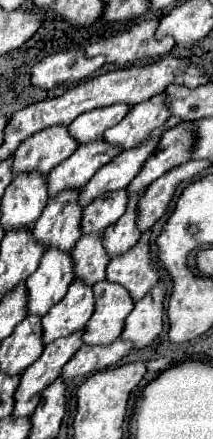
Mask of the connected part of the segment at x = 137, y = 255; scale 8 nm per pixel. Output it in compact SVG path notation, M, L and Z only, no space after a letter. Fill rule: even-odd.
M149 231L139 243L121 257L115 257L107 267L107 281L123 285L133 301L143 299L159 281L159 273L149 257Z

